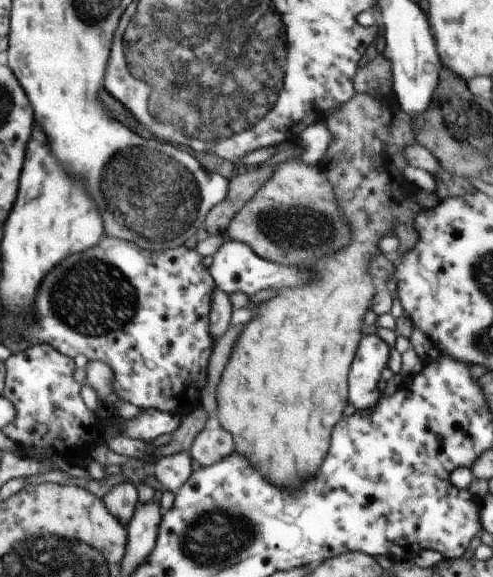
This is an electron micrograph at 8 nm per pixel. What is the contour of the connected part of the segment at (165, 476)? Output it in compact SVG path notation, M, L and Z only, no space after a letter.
M177 452L159 458L155 463L154 476L173 494L176 494L193 471L189 452Z

